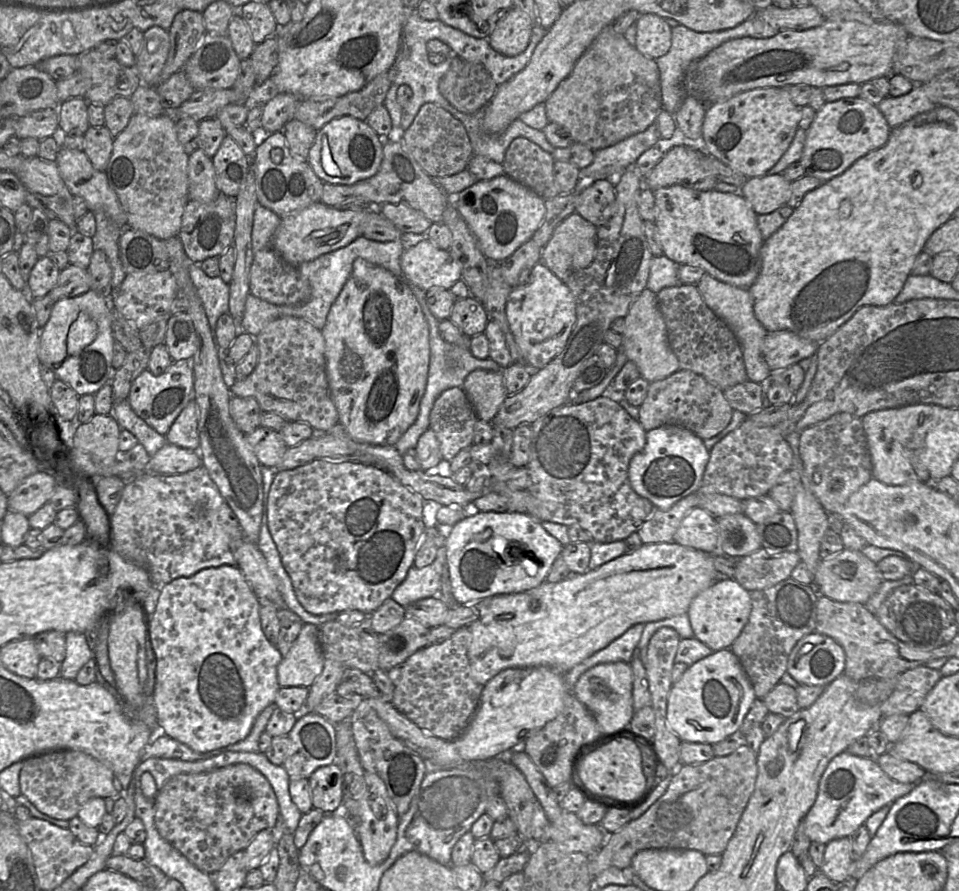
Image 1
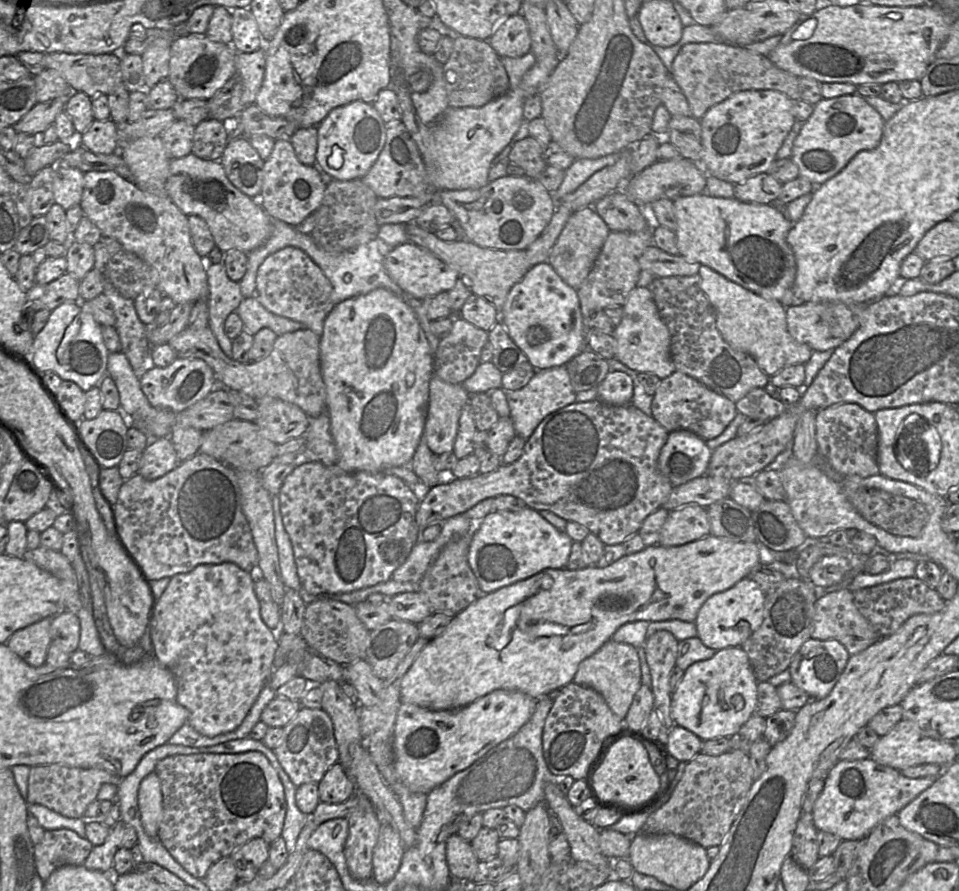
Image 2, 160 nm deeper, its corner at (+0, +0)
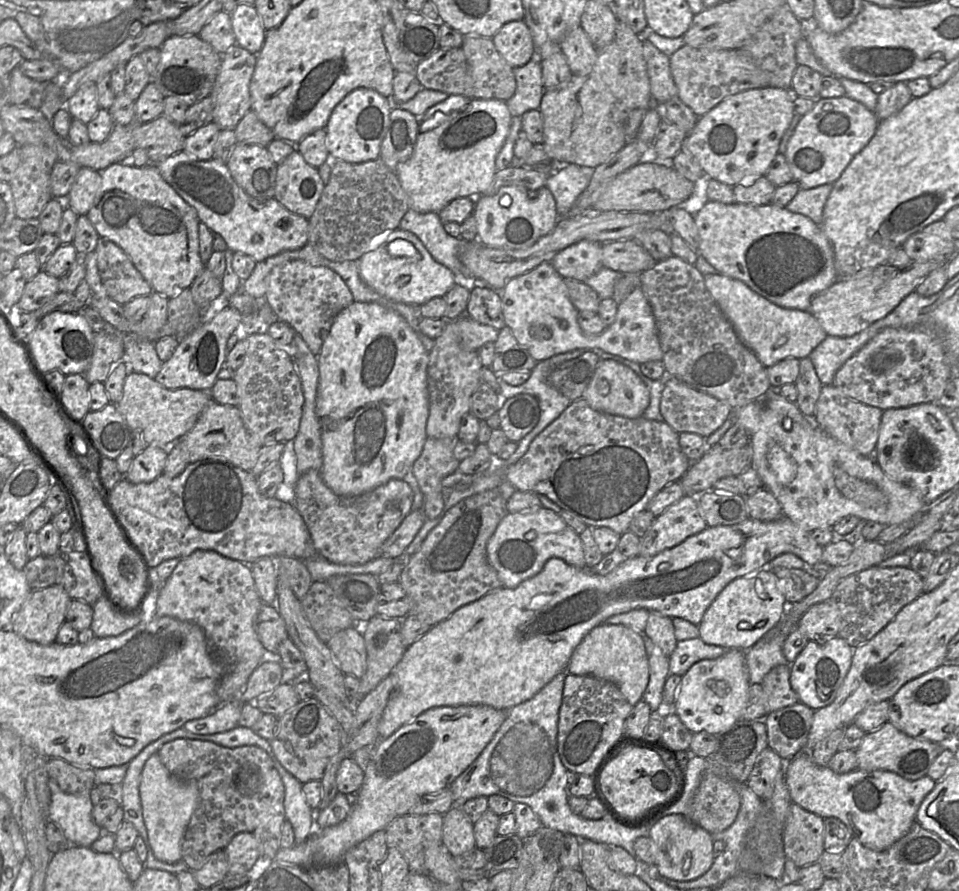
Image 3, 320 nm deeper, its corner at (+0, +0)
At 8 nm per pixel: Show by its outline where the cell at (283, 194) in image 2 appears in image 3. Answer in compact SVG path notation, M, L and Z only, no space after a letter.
M297 149L277 165L274 199L292 213L309 220L324 187L318 169L305 162Z

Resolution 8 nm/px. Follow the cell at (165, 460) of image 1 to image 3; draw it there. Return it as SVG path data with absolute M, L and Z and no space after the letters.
M148 447L135 456L123 478L132 483L152 482L164 471L169 447Z

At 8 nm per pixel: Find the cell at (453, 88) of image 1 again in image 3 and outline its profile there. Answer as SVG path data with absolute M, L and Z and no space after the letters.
M464 35L462 49L473 80L473 97L507 101L516 91L513 68L502 58L491 38Z

